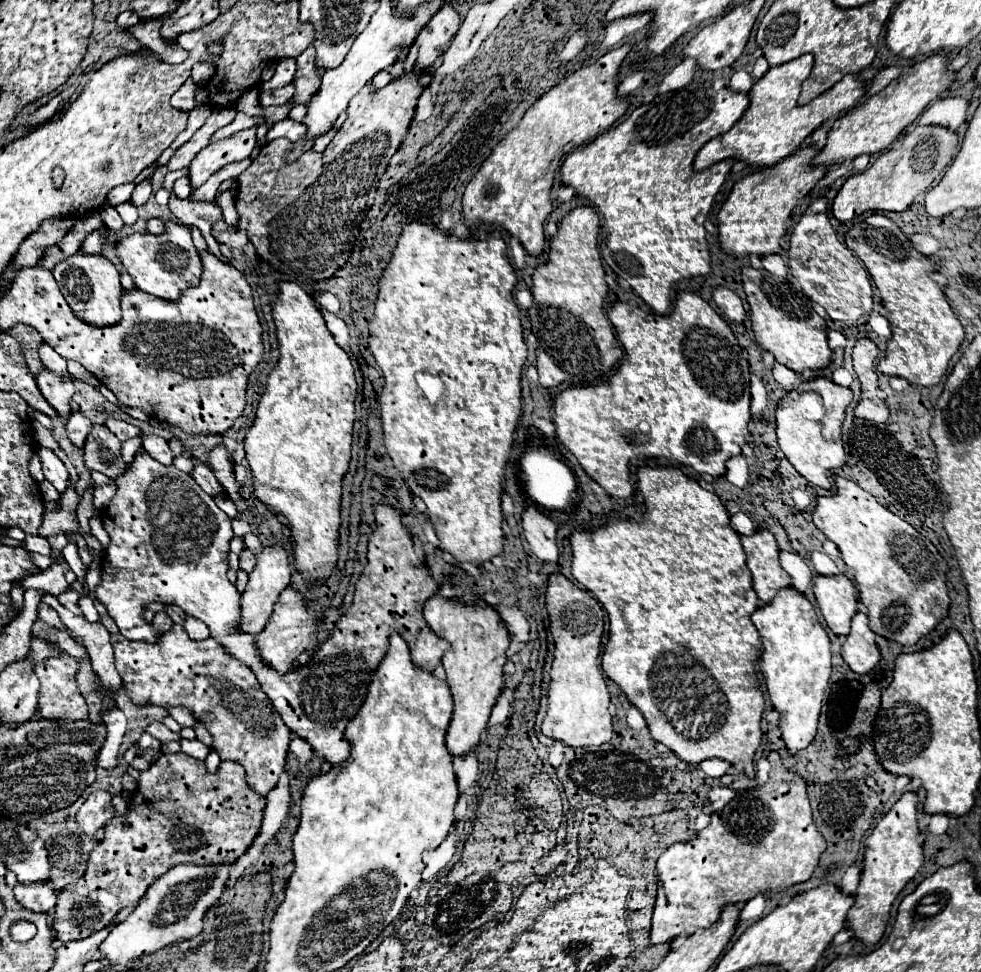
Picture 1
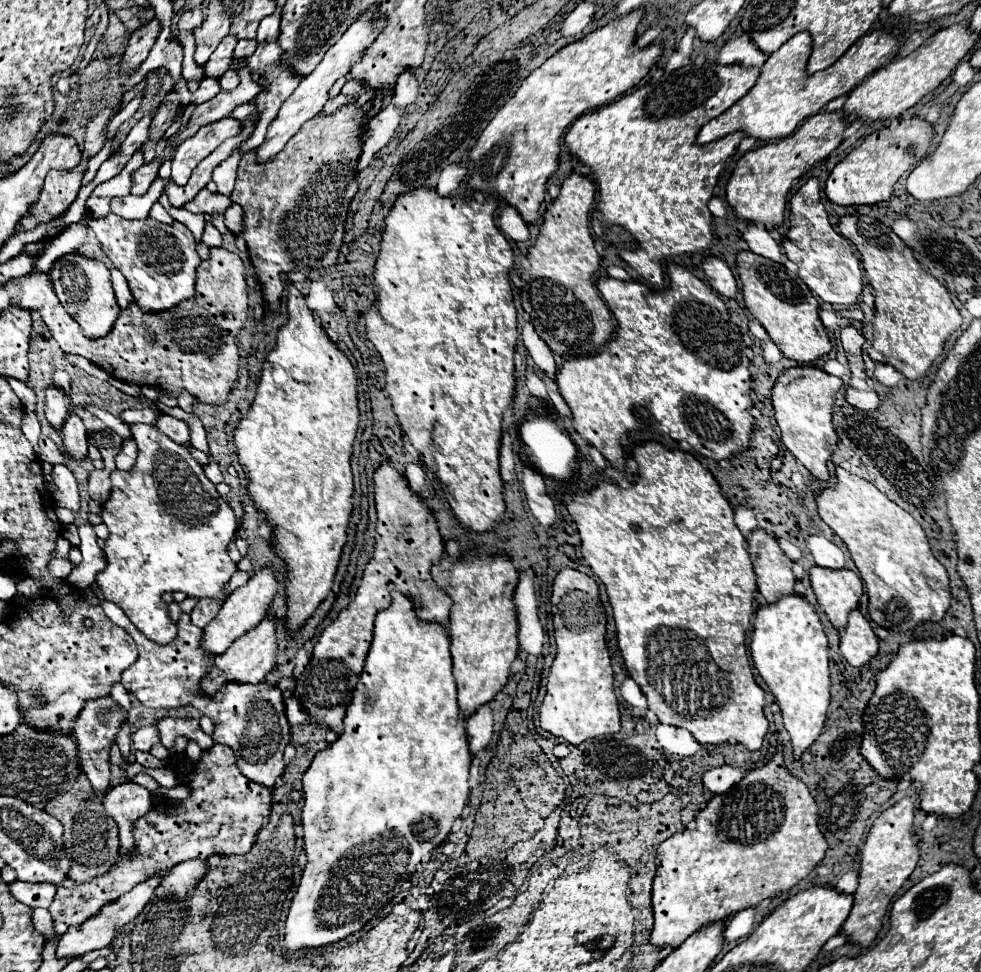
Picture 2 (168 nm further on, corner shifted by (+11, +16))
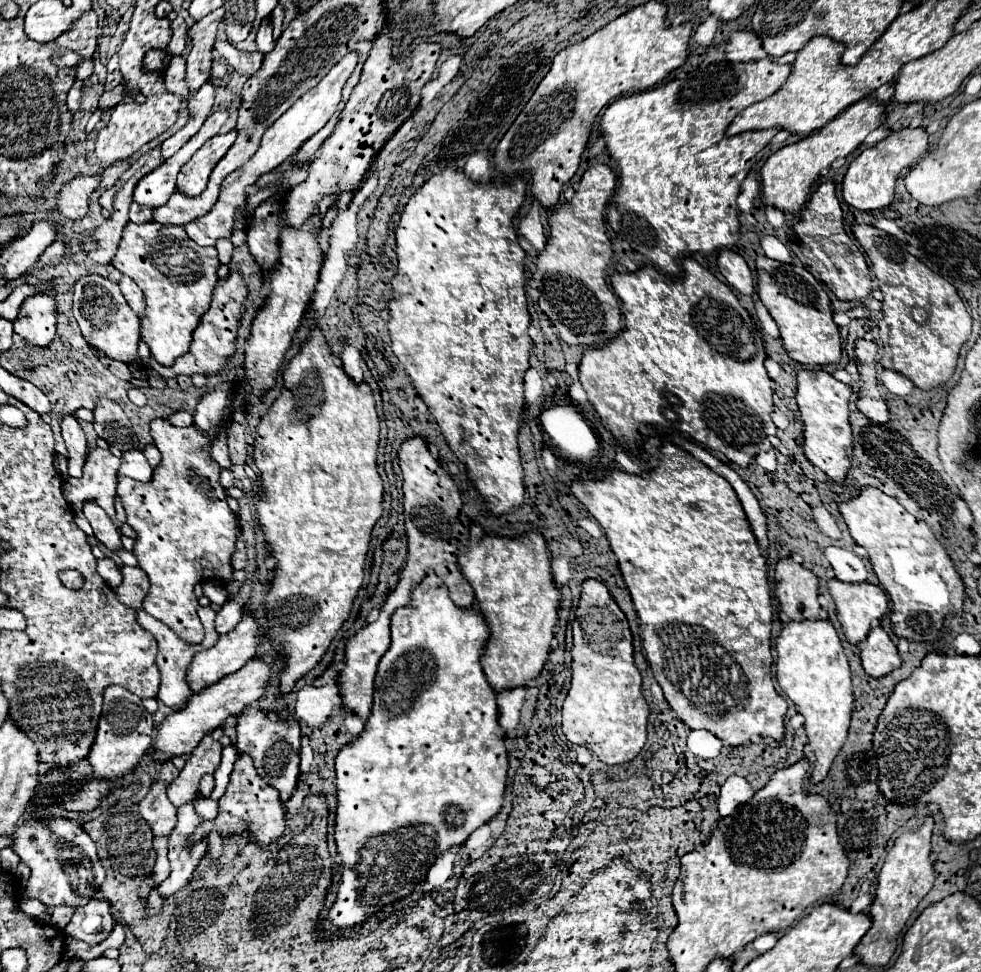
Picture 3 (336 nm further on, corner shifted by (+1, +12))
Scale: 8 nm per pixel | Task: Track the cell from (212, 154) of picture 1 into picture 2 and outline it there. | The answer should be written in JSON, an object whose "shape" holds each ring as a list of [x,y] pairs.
{"shape":[[[224,118],[214,124],[208,124],[208,128],[200,128],[200,132],[186,142],[180,144],[180,148],[172,156],[172,180],[178,186],[184,186],[192,174],[192,170],[214,152],[216,146],[220,146],[226,138],[232,138],[240,132],[240,122],[234,118]]]}

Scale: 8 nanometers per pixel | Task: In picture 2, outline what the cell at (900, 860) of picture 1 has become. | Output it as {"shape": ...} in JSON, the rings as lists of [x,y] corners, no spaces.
{"shape":[[[906,796],[900,800],[894,808],[884,810],[870,828],[870,834],[866,838],[866,844],[862,848],[862,862],[860,862],[860,884],[854,894],[854,908],[852,916],[844,922],[842,934],[854,942],[860,948],[868,948],[878,938],[878,932],[882,930],[882,920],[888,912],[888,906],[894,898],[894,894],[904,886],[904,882],[914,872],[920,852],[914,842],[914,802],[916,796]]]}

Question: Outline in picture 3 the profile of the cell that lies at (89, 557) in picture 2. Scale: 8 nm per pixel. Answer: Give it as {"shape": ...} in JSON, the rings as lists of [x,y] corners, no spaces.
{"shape":[[[90,448],[86,454],[84,474],[82,478],[75,479],[64,476],[64,496],[74,512],[80,512],[82,502],[90,500],[96,502],[100,508],[106,510],[112,522],[114,512],[114,496],[116,496],[116,472],[118,472],[120,460],[110,450],[102,448]]]}

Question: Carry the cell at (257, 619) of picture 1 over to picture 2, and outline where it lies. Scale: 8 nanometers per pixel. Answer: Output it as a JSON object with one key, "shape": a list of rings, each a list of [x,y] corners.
{"shape":[[[270,568],[258,570],[258,572],[248,580],[246,586],[240,586],[232,596],[226,598],[226,602],[224,602],[224,606],[220,608],[220,614],[216,616],[216,620],[212,620],[212,624],[208,624],[208,628],[204,628],[202,648],[204,648],[208,654],[214,654],[214,656],[224,654],[236,638],[244,636],[248,630],[256,628],[256,626],[264,620],[266,610],[268,610],[268,604],[272,602],[274,594],[276,594],[276,578],[274,578],[272,570],[270,570]]]}

